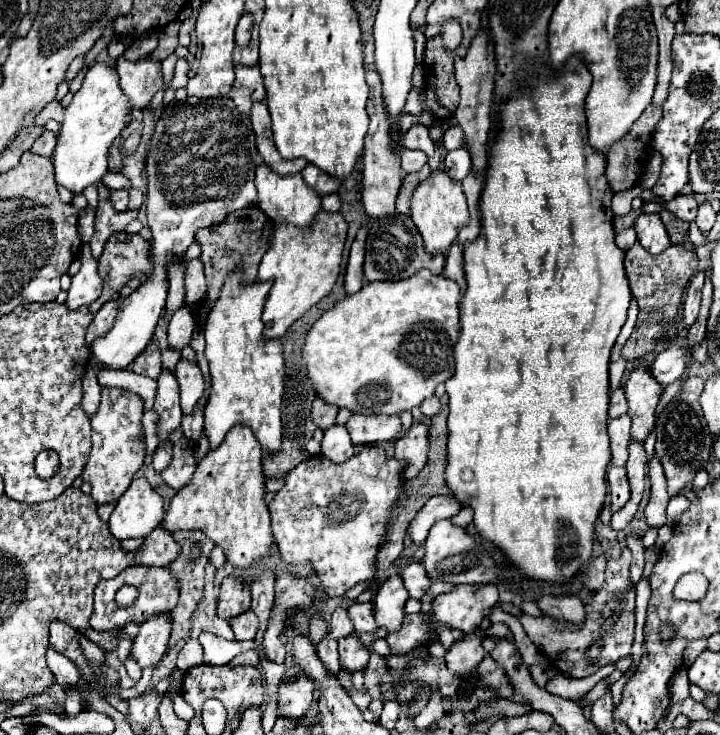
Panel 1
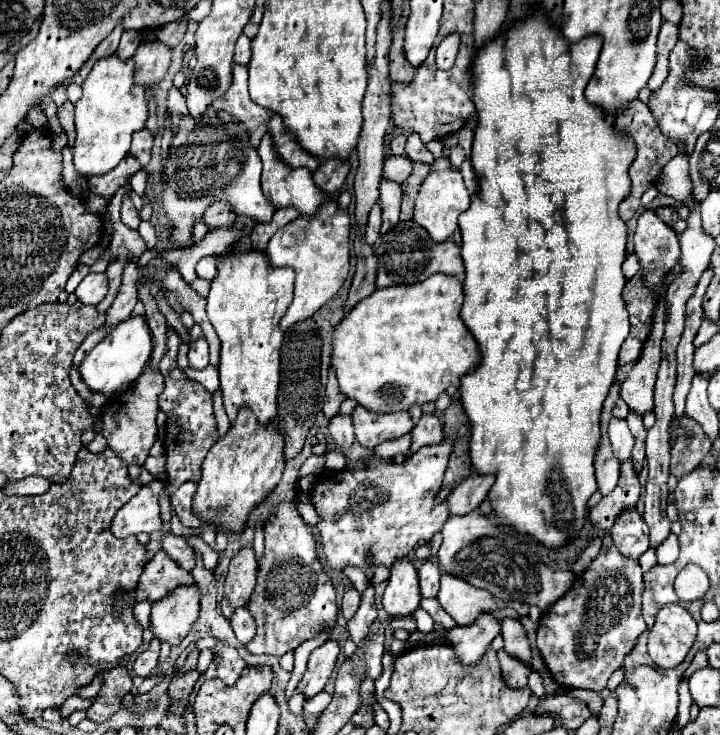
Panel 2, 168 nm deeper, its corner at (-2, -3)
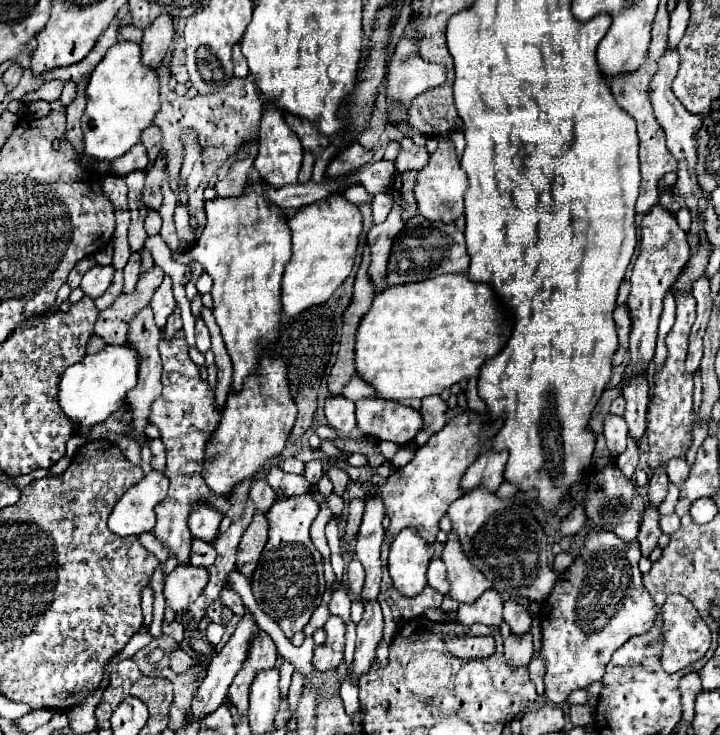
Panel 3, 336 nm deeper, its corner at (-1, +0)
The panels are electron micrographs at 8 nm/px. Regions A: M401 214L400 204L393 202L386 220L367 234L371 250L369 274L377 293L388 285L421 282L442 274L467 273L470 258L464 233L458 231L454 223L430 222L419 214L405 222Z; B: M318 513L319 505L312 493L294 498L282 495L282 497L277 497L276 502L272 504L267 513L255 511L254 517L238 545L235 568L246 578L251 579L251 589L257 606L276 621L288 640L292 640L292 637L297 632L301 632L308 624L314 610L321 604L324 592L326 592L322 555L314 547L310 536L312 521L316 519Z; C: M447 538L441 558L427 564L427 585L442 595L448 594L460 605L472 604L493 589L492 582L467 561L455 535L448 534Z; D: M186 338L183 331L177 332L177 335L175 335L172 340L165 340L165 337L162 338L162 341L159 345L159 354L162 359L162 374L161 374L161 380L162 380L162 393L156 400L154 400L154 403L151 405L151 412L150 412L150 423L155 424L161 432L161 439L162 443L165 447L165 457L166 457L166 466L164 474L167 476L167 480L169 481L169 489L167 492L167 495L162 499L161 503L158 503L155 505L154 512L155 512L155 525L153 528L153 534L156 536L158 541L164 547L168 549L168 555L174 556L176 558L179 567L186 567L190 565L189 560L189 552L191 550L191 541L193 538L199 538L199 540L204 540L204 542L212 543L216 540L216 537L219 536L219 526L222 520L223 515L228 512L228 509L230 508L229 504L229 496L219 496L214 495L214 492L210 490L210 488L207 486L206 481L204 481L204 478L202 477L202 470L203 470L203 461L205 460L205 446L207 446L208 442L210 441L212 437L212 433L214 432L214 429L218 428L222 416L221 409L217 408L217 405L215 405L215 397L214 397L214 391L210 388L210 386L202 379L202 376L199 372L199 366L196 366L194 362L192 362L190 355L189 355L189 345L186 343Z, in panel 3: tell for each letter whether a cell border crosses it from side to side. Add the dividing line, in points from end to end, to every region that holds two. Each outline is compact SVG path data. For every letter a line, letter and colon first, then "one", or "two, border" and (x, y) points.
A: two, border (406, 222), (390, 244), (384, 274), (385, 281), (388, 284)
B: two, border (265, 513), (266, 541), (261, 549), (251, 578)
C: two, border (441, 558), (445, 567), (446, 582), (449, 586), (447, 593)
D: two, border (223, 514), (207, 500), (196, 500), (190, 506), (186, 517), (186, 526), (193, 537)

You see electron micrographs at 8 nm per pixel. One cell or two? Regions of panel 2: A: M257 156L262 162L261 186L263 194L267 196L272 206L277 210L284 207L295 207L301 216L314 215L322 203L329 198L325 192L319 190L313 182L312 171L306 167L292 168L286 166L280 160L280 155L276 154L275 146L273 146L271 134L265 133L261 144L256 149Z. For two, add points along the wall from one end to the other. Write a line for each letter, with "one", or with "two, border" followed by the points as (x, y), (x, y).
A: one

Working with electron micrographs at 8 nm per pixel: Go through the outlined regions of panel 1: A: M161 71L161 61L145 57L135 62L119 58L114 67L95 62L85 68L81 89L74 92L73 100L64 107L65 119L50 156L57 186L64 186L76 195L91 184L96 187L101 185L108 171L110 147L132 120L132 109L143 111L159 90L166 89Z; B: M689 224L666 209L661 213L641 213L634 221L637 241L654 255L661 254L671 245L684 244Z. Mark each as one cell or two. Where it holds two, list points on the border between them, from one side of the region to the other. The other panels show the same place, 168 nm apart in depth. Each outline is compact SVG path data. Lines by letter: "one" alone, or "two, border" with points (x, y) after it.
A: two, border (115, 66), (119, 87), (132, 108)
B: two, border (659, 213), (658, 216), (671, 244)

